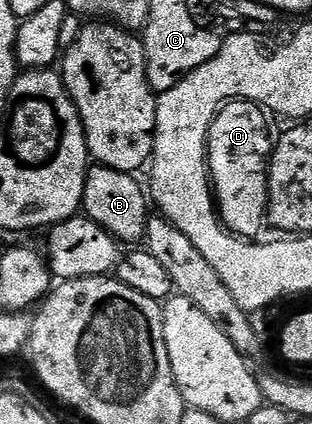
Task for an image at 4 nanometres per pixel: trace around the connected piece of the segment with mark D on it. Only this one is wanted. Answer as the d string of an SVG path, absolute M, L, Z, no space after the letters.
M232 99L221 107L211 122L208 142L205 146L208 155L209 177L212 179L212 192L216 203L216 212L224 227L238 238L256 240L266 230L268 216L268 173L271 152L274 148L266 124L265 111L255 102L244 99Z

